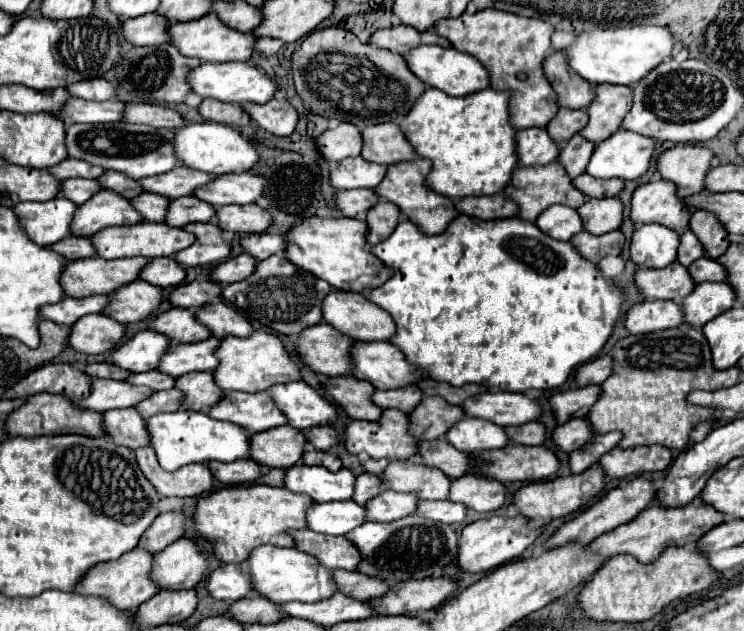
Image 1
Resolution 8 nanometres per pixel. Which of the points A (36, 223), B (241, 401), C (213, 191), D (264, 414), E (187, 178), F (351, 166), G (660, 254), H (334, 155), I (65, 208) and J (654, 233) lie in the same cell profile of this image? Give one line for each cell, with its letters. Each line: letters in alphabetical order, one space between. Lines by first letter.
A I
B D
C
E
F
G J
H

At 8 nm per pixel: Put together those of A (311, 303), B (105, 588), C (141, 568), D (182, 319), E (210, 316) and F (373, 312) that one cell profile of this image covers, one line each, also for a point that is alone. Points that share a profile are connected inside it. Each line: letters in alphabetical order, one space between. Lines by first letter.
A
B C
D
E
F

